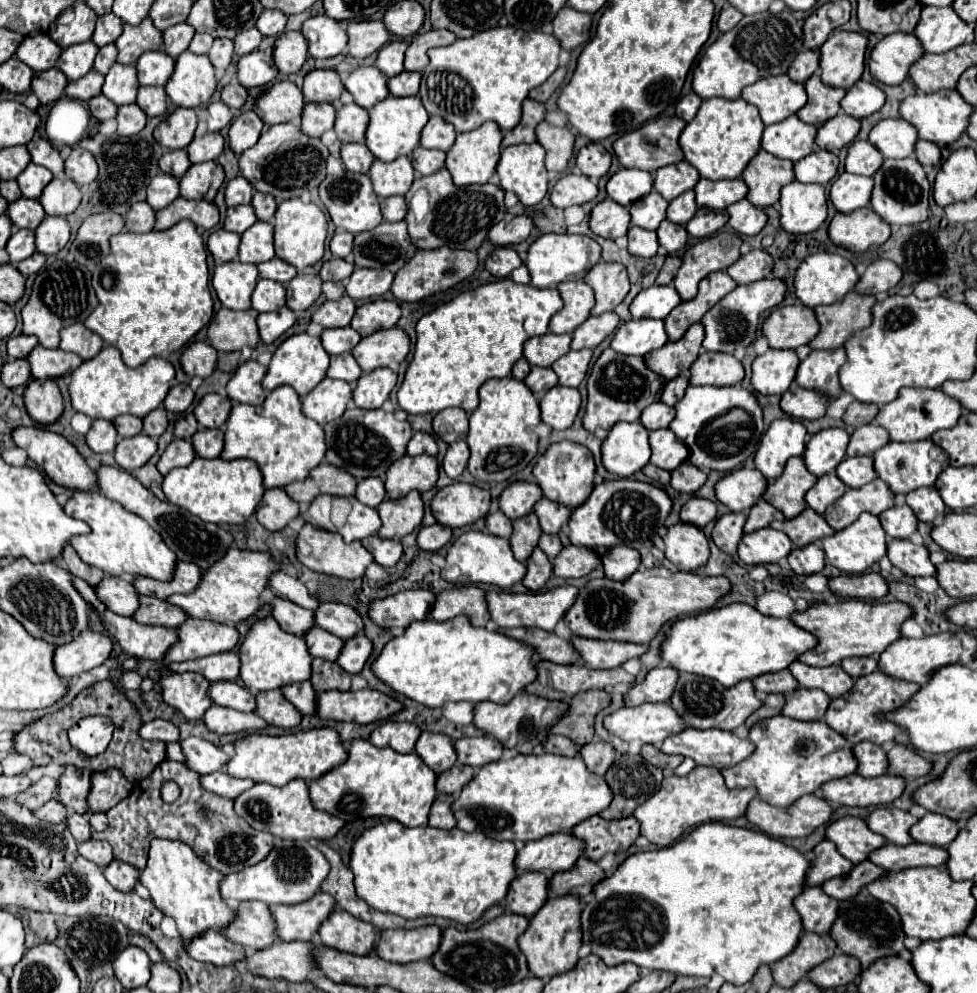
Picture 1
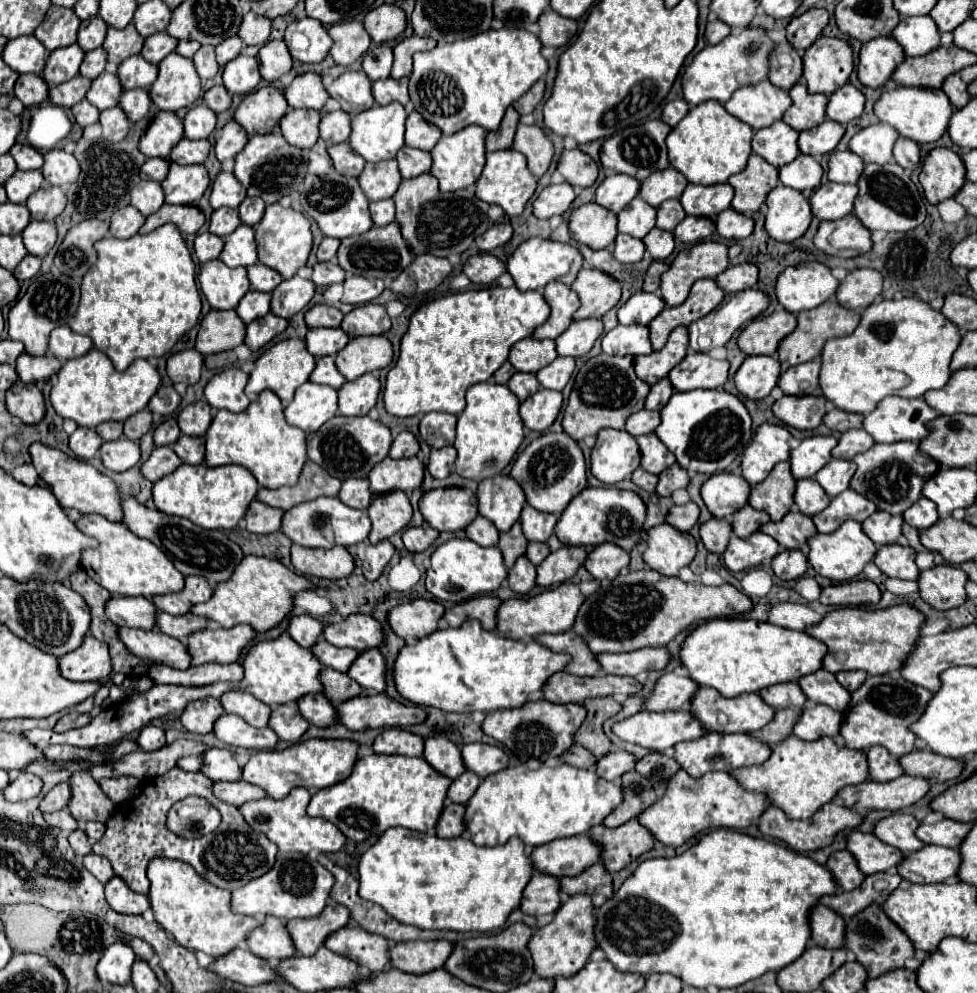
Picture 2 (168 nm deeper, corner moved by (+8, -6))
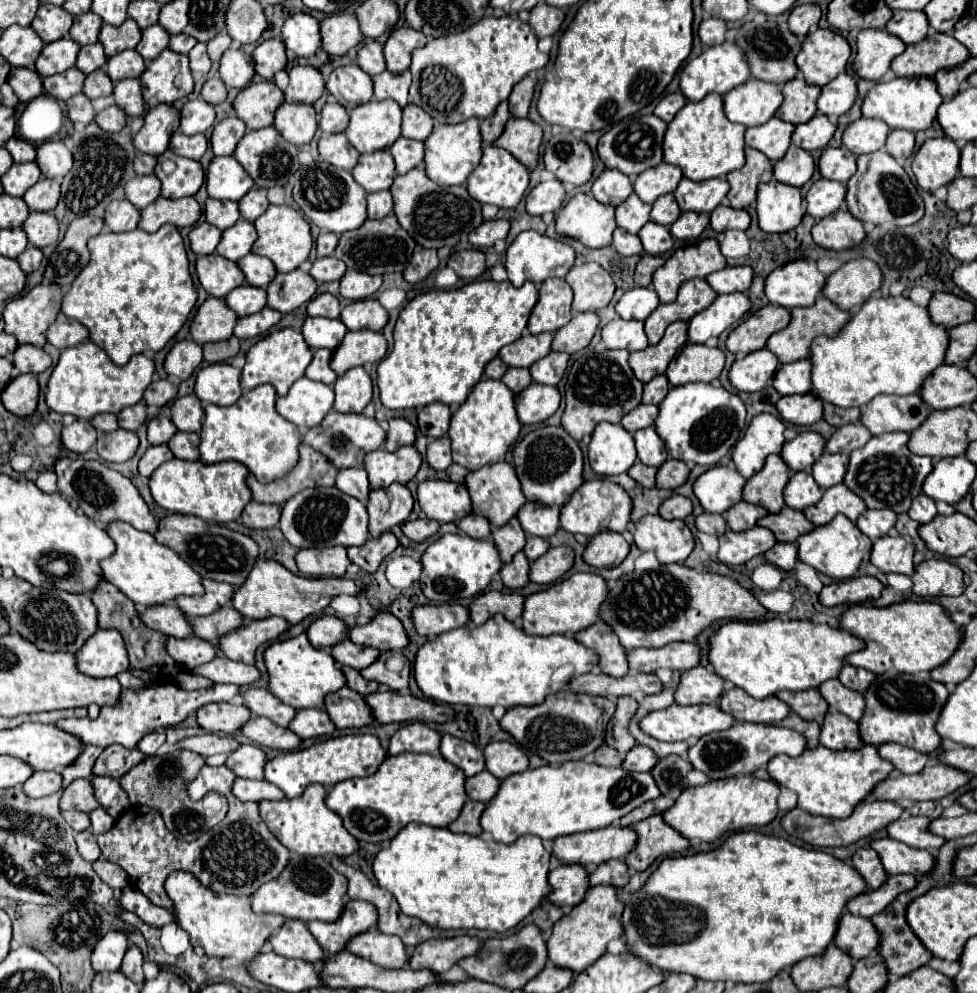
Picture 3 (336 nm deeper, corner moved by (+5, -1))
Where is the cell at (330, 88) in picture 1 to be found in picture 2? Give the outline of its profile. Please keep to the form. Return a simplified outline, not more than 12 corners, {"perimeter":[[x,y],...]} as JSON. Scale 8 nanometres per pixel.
{"perimeter":[[320,74],[296,76],[284,88],[290,108],[320,110],[330,98]]}

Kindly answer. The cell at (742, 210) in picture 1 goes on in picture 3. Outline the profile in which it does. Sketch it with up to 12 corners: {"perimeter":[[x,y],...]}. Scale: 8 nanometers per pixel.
{"perimeter":[[719,205],[711,213],[711,229],[747,229],[747,211]]}

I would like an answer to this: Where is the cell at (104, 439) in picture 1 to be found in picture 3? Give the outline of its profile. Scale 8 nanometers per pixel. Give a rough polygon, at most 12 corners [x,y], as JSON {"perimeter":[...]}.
{"perimeter":[[89,421],[63,427],[61,441],[73,453],[85,453],[97,441]]}

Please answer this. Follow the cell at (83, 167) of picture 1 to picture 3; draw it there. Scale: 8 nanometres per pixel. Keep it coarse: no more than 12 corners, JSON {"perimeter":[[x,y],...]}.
{"perimeter":[[61,141],[37,149],[35,163],[45,177],[65,177],[73,155]]}

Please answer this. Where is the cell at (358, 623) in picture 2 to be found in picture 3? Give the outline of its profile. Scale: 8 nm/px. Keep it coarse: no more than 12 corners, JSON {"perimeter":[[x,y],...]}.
{"perimeter":[[379,613],[351,629],[357,645],[403,651],[409,645],[403,623]]}

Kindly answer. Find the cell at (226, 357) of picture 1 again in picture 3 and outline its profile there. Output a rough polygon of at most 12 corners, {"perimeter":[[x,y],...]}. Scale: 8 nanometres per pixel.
{"perimeter":[[239,339],[205,343],[203,359],[207,363],[229,361],[239,351]]}

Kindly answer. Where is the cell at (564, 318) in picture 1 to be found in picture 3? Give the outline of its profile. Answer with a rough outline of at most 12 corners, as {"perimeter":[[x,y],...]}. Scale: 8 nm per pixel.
{"perimeter":[[565,279],[539,287],[529,333],[557,331],[571,319]]}

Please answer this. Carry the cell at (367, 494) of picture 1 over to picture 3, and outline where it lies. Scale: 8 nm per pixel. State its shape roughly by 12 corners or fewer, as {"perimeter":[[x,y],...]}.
{"perimeter":[[363,467],[343,469],[337,489],[367,503],[369,481]]}

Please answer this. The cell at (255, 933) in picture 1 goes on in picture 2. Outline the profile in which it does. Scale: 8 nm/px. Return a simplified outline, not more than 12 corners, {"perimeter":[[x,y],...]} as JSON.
{"perimeter":[[266,916],[246,936],[252,954],[270,962],[294,956],[284,920]]}

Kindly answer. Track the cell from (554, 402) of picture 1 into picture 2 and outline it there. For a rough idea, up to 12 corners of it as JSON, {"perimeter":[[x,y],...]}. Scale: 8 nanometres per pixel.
{"perimeter":[[542,388],[522,402],[530,430],[544,432],[562,410],[562,394]]}

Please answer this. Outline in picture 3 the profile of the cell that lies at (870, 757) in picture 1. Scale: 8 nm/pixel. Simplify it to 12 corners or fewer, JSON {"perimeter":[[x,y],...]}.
{"perimeter":[[883,743],[879,755],[899,773],[919,773],[929,759],[899,743]]}

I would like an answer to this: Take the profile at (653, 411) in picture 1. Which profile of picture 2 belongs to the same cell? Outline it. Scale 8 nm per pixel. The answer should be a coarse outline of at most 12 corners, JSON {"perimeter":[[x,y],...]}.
{"perimeter":[[644,410],[626,420],[632,436],[652,434],[660,424],[660,412]]}

